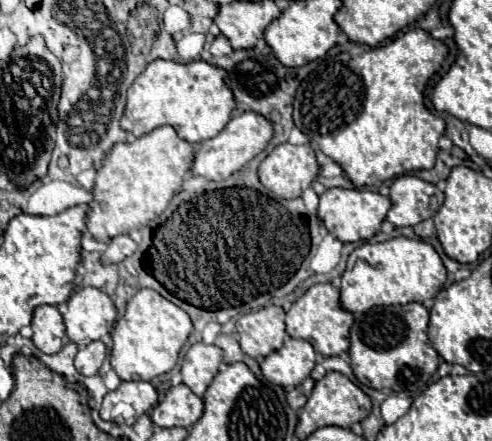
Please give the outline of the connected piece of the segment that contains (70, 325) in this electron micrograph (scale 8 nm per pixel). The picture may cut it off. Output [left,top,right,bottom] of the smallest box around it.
[63,288,117,346]

